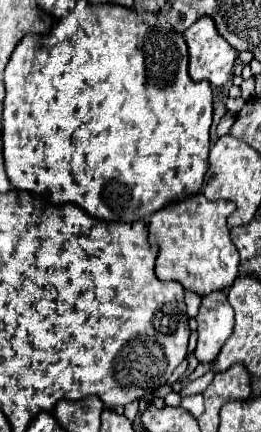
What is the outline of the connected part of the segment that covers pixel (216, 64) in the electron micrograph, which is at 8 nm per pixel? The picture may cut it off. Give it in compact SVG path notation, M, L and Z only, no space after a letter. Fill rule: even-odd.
M201 17L195 21L185 33L185 41L189 47L189 75L193 81L207 79L215 87L223 87L233 77L233 65L237 59L237 51L227 45L223 37L219 37L219 31L215 29L215 21L211 17Z

